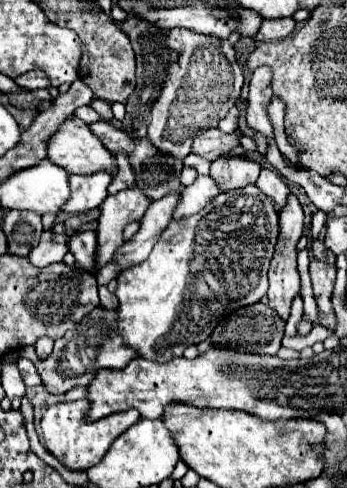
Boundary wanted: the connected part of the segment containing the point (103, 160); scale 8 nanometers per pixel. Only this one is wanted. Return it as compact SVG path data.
M77 117L67 119L59 131L51 137L47 143L47 153L51 157L51 163L57 163L69 173L81 173L81 175L93 175L93 171L109 171L113 173L113 153L105 149L105 145L89 131L89 125Z

